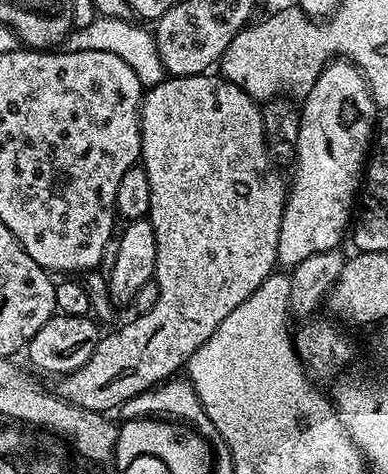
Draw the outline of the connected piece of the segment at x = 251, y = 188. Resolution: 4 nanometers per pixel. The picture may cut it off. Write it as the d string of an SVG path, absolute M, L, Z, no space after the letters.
M202 74L199 76L169 76L161 80L153 89L146 91L141 97L141 159L140 167L145 169L147 182L151 185L151 206L149 207L148 222L153 227L155 234L155 279L158 282L159 298L151 310L134 315L130 324L117 328L114 332L106 331L101 341L95 346L95 354L83 362L79 370L69 372L66 376L56 381L55 391L58 396L75 406L83 406L83 410L95 410L106 414L120 409L131 398L135 398L140 392L148 392L150 388L156 388L162 382L176 377L177 372L188 365L191 354L215 334L219 322L239 306L239 302L251 298L255 290L259 290L259 282L272 276L278 267L277 251L279 250L279 234L281 233L281 219L285 209L285 197L287 195L287 176L273 165L269 157L270 145L267 143L265 131L265 118L258 101L251 99L245 89L232 84L230 80L220 75Z

